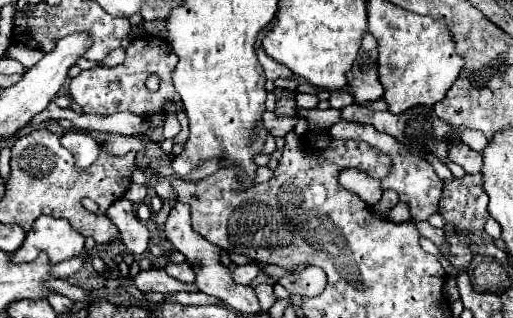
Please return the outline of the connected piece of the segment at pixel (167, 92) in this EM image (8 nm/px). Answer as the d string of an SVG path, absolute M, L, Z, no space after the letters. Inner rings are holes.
M139 36L135 38L127 48L127 58L121 66L115 68L89 68L83 70L77 78L71 80L71 96L81 106L85 114L101 114L109 116L115 112L133 112L141 118L149 118L157 112L165 110L165 104L173 100L175 88L171 82L171 72L177 66L177 56L173 48L167 44L167 40L159 36ZM157 72L161 76L161 86L157 92L149 92L145 88L145 78Z

